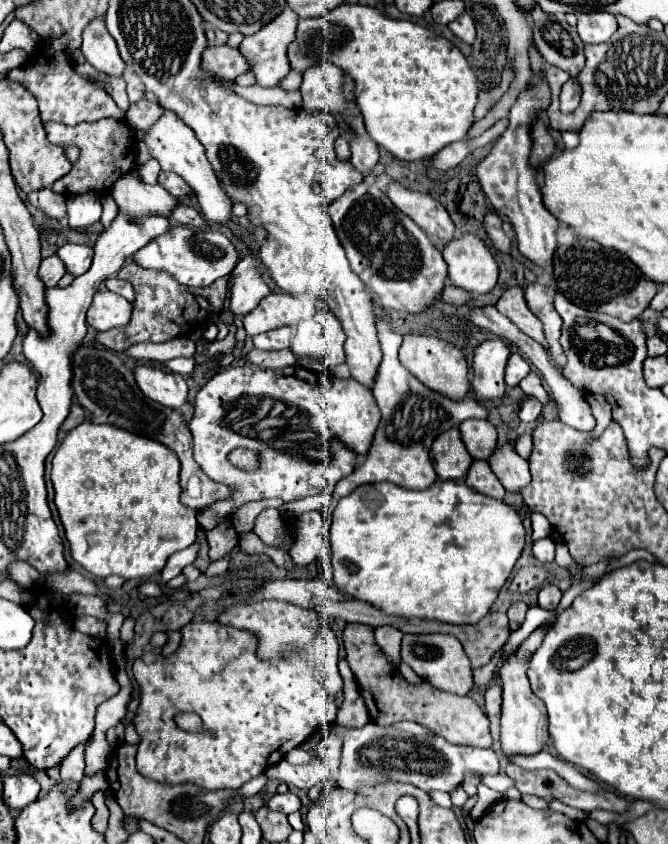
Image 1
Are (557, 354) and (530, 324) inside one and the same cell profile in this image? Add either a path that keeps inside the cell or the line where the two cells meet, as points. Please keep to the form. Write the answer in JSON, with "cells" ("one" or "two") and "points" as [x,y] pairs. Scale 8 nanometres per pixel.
{"cells":"two","points":[[524,288],[528,308],[542,321],[544,334],[549,344],[548,351]]}

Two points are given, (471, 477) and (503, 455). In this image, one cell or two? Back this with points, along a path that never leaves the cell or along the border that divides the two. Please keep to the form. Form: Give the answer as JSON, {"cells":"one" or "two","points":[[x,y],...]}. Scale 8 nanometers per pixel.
{"cells":"two","points":[[488,461],[490,463],[490,468],[492,469],[492,472],[496,474],[498,480],[500,480],[502,486],[504,486],[504,488],[507,491]]}

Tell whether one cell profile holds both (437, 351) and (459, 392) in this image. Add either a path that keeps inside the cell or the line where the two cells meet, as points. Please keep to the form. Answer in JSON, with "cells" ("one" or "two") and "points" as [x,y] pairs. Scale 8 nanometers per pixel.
{"cells":"one","points":[[452,371]]}

